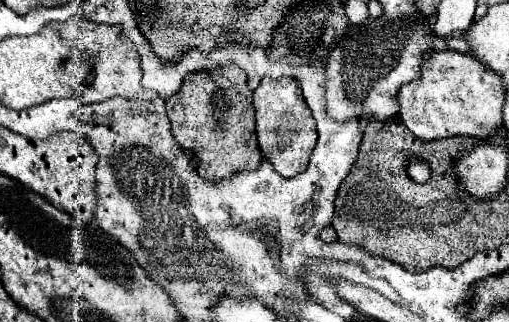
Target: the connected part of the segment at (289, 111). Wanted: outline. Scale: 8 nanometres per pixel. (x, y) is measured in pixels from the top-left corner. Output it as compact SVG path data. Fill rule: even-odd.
M283 76L277 82L271 78L263 78L259 88L253 92L253 106L255 106L257 144L265 160L271 162L275 172L281 174L283 178L293 178L301 174L307 168L309 156L315 148L317 128L311 110L301 96L299 82L289 76Z

